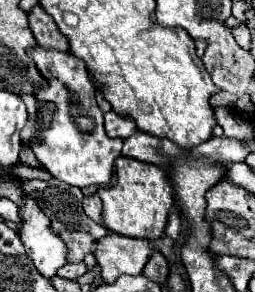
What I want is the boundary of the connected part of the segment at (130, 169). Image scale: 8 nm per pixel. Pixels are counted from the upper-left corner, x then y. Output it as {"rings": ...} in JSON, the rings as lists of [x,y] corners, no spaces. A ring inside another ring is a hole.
{"rings":[[[120,156],[116,160],[118,184],[114,188],[100,188],[98,196],[104,204],[104,224],[108,230],[130,238],[160,238],[166,230],[170,208],[174,206],[174,188],[168,180],[168,172],[162,166],[140,162]]]}

